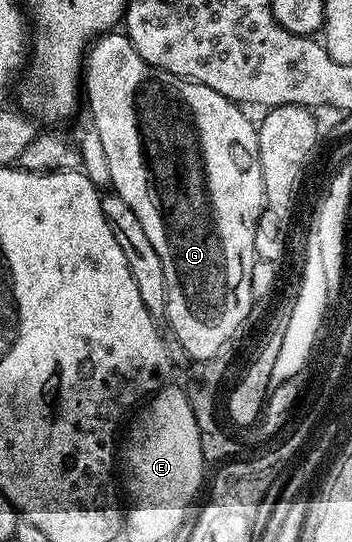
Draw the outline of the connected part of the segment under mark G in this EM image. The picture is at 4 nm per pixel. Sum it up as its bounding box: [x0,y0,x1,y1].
[84,33,264,361]

